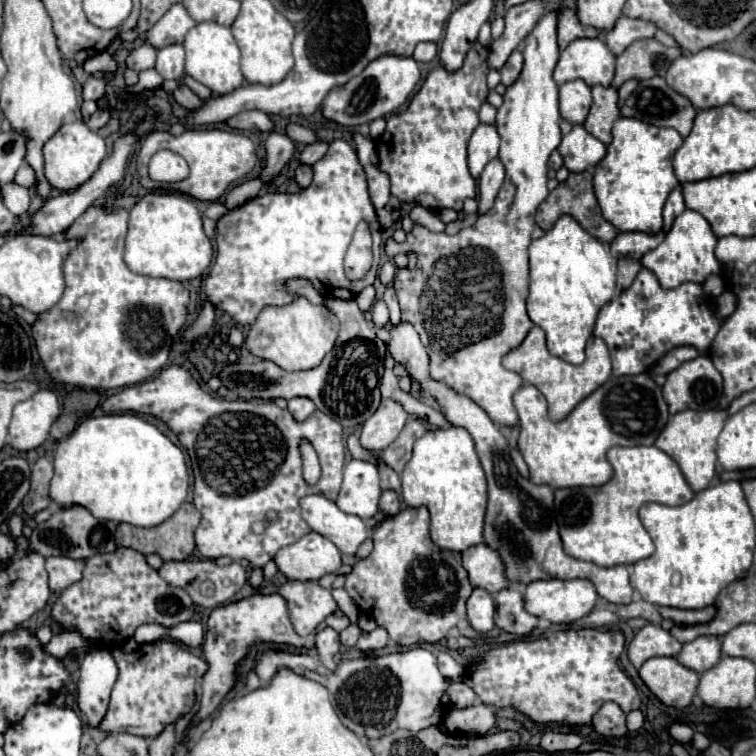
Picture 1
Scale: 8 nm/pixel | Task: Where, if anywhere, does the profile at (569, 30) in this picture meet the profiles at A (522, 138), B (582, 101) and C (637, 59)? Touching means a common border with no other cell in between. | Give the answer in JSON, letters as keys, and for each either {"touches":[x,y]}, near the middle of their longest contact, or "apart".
{"A":{"touches":[556,30]},"B":"apart","C":"apart"}

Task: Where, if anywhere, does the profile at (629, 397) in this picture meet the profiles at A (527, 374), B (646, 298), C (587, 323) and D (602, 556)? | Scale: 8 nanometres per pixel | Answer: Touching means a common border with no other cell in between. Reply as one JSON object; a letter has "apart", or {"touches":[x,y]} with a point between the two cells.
{"A":{"touches":[572,409]},"B":{"touches":[629,374]},"C":"apart","D":{"touches":[609,463]}}

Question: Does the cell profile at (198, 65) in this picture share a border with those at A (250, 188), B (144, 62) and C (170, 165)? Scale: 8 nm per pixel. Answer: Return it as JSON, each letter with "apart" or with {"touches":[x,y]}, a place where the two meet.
{"A":"apart","B":"apart","C":"apart"}

